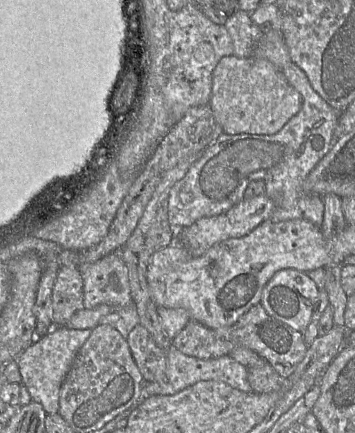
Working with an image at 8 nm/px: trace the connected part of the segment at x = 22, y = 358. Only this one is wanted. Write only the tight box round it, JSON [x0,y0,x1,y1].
[17,327,91,414]

